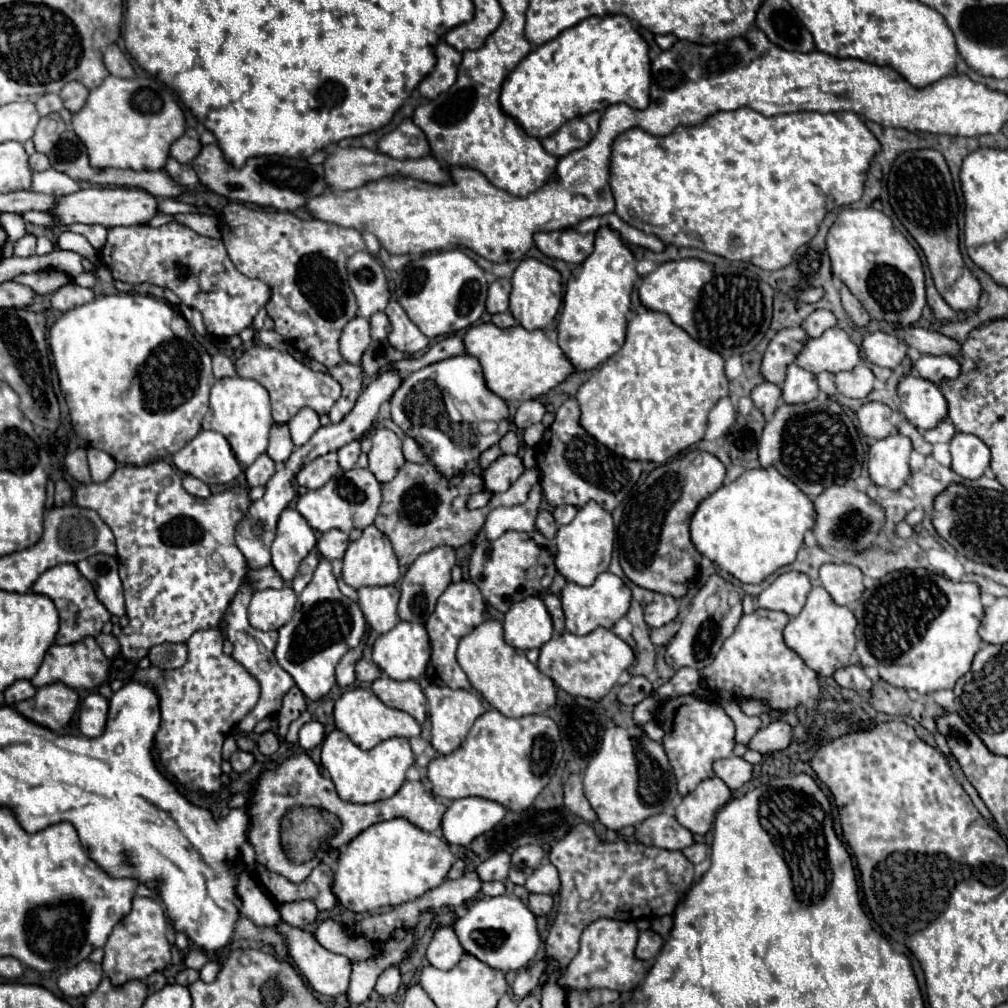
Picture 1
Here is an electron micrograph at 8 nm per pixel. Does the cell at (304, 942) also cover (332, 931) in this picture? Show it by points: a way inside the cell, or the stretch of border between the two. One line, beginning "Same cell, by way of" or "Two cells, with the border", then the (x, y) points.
Two cells, with the border (312, 930), (316, 940), (324, 948), (350, 959), (351, 978), (347, 995)

